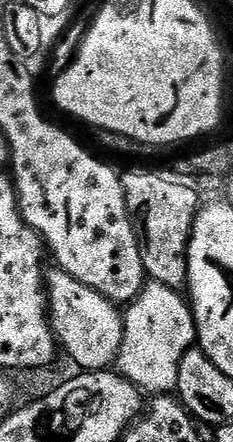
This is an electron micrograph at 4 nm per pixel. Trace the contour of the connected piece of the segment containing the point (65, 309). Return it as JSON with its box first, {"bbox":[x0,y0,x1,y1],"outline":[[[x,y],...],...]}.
{"bbox":[46,267,124,371],"outline":[[[52,267],[46,273],[46,292],[48,295],[48,320],[52,322],[52,333],[59,348],[68,352],[68,357],[80,371],[104,371],[117,364],[120,348],[124,342],[124,314],[121,306],[106,295],[94,291],[86,283],[78,283],[69,273],[58,267]]]}

